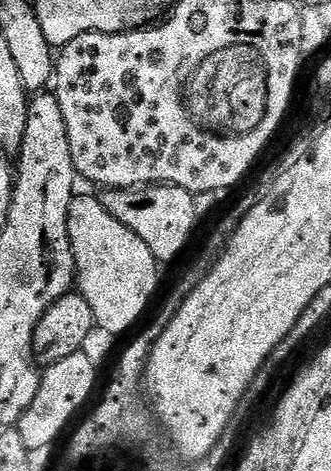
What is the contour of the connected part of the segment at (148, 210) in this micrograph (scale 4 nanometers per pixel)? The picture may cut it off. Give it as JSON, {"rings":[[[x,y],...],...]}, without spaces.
{"rings":[[[135,186],[132,190],[103,189],[100,197],[109,214],[116,216],[116,220],[120,220],[124,228],[136,232],[136,236],[140,236],[140,240],[148,244],[148,249],[152,251],[152,256],[159,264],[166,264],[173,258],[180,257],[185,252],[194,229],[200,223],[194,203],[195,195],[188,193],[184,188]]]}

